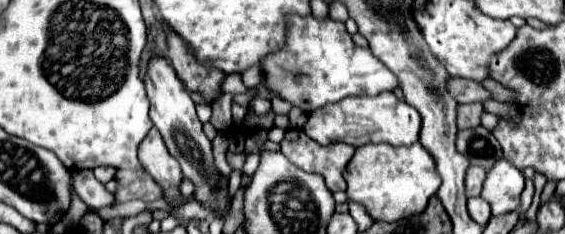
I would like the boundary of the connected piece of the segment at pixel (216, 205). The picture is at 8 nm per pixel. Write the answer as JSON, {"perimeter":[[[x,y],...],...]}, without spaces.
{"perimeter":[[[154,56],[148,66],[148,74],[144,78],[146,82],[146,92],[150,98],[150,118],[154,126],[160,130],[168,152],[180,162],[182,174],[192,180],[194,192],[192,198],[204,206],[212,208],[214,214],[228,218],[230,216],[230,194],[228,194],[228,180],[222,176],[222,172],[216,170],[214,166],[214,154],[212,154],[212,142],[204,134],[202,122],[196,116],[194,102],[186,90],[186,86],[180,82],[176,76],[174,68],[166,58]]]}

